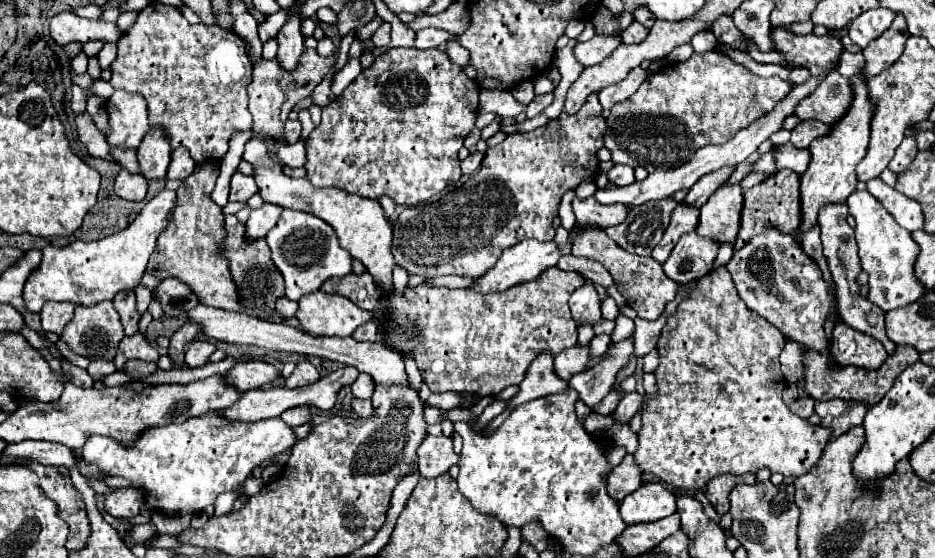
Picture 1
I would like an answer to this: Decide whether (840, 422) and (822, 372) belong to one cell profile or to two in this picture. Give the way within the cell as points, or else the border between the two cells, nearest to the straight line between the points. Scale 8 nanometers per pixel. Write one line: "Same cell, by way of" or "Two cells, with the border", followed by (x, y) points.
Two cells, with the border (815, 402), (824, 402), (839, 399), (847, 402), (857, 401), (859, 404), (867, 405), (869, 408)

